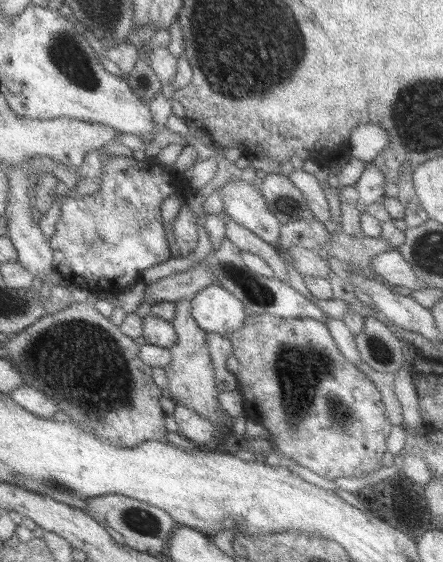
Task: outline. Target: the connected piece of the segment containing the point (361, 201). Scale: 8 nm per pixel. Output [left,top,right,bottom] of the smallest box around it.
[351,162,384,212]

